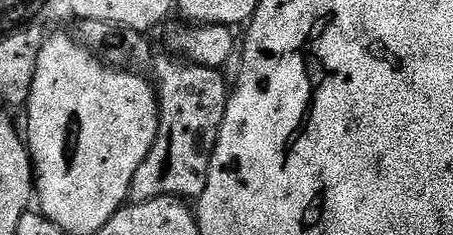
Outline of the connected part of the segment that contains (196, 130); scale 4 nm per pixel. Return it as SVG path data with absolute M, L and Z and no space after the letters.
M157 59L153 63L153 71L157 74L155 78L155 90L157 93L157 108L160 109L159 113L159 129L157 130L157 136L155 137L155 145L151 145L151 153L147 153L147 157L143 157L143 163L139 165L139 169L135 169L135 175L133 177L133 183L129 187L129 194L132 202L142 203L148 199L154 199L155 197L163 197L164 195L175 195L186 201L196 201L200 199L203 189L207 185L207 173L209 172L209 162L213 156L213 150L217 144L217 138L219 137L219 129L223 125L223 117L225 116L225 110L229 104L229 92L231 90L230 84L225 84L225 79L220 75L218 68L213 65L202 65L192 61L184 64L186 67L180 67L173 59Z

